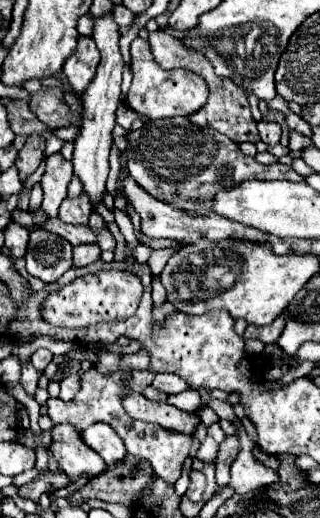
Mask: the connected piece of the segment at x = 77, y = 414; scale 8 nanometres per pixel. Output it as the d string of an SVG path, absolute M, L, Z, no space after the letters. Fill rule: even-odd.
M93 366L81 374L81 390L77 392L77 396L73 400L69 400L69 402L65 402L61 398L49 398L47 400L47 406L49 406L47 414L51 416L51 420L55 424L71 424L75 430L85 430L87 426L97 424L97 422L109 424L121 436L129 454L133 454L139 460L149 462L153 468L153 474L157 478L173 484L179 480L179 476L183 472L183 462L189 456L193 440L187 434L165 430L159 424L135 420L125 412L123 396L131 392L131 386L129 386L131 372L133 370L115 370L115 372L103 374L101 370L97 370Z

